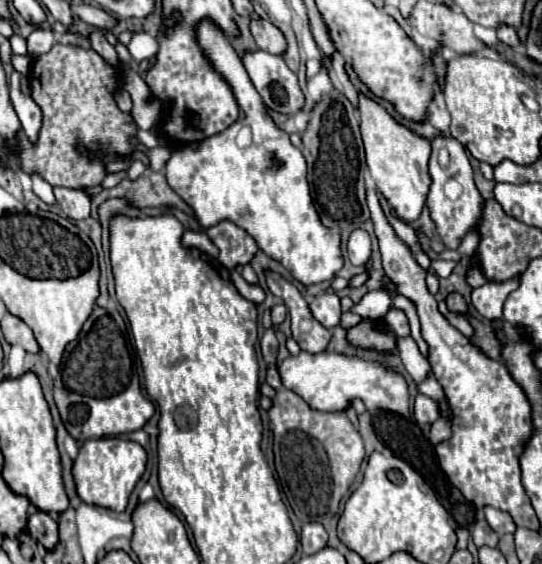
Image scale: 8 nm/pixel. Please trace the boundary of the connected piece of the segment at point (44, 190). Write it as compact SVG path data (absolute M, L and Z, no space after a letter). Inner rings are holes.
M32 177L32 181L34 181L34 193L36 193L44 203L54 205L54 203L56 203L56 199L54 199L52 185L50 185L50 183L46 183L46 181L42 181L42 177Z

